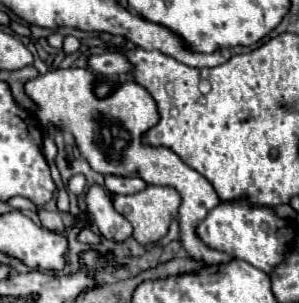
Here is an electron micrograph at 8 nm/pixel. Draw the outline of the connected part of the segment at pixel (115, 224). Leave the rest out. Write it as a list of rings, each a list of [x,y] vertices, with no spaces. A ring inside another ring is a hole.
[[[101,185],[89,187],[85,195],[85,205],[87,205],[87,213],[91,215],[93,223],[99,227],[103,237],[123,241],[131,235],[133,231],[131,223],[121,213],[115,211],[113,197]]]

